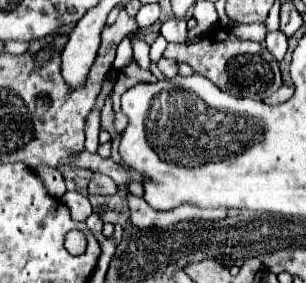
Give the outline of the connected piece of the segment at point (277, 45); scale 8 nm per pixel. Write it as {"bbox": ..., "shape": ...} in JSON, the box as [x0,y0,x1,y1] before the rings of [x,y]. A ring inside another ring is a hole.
{"bbox":[266,31,288,61],"shape":[[[274,31],[274,33],[268,33],[266,35],[266,49],[272,53],[272,57],[276,61],[282,61],[284,55],[286,55],[286,49],[288,49],[288,43],[286,43],[286,35],[282,31]]]}

